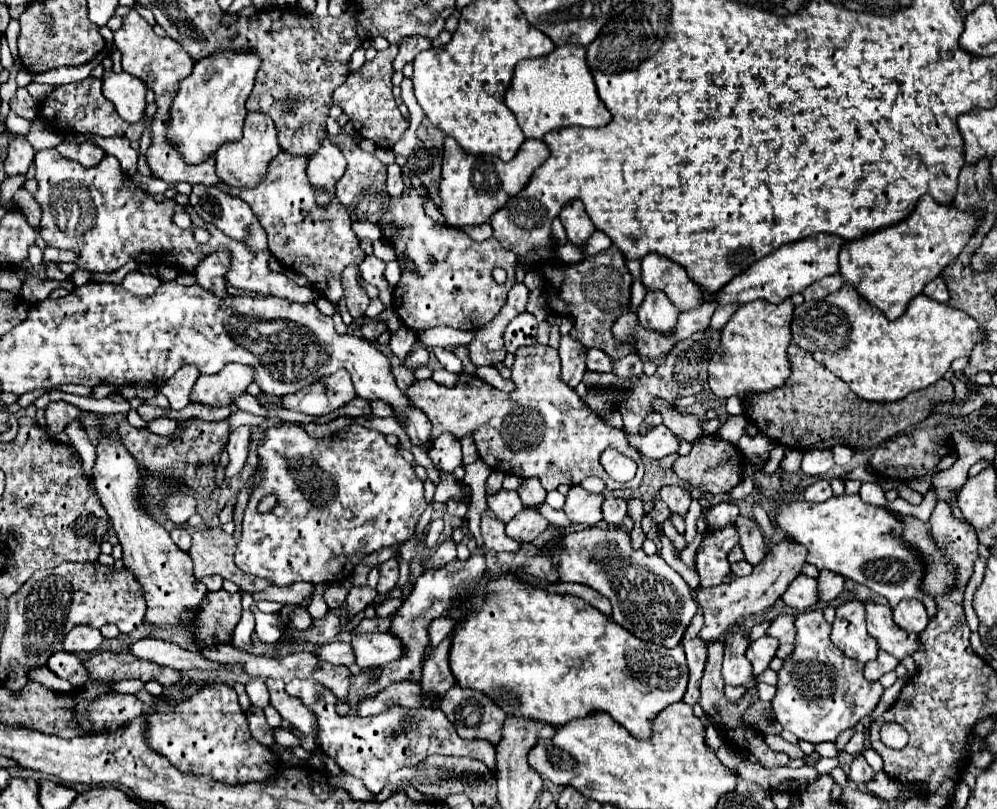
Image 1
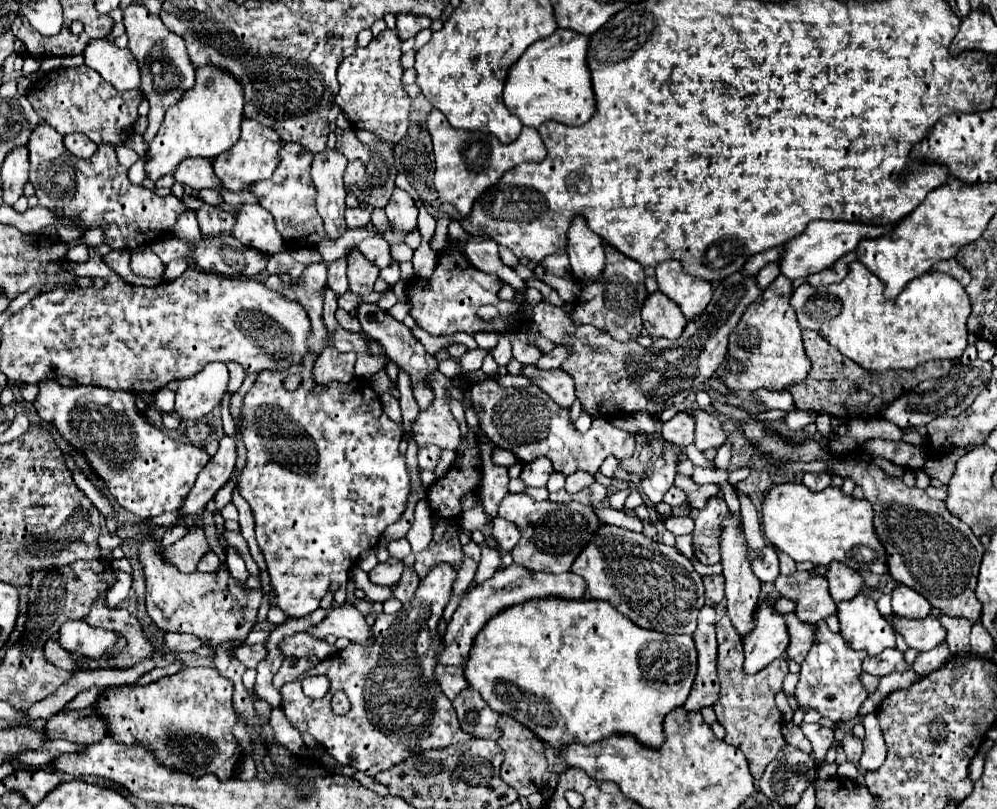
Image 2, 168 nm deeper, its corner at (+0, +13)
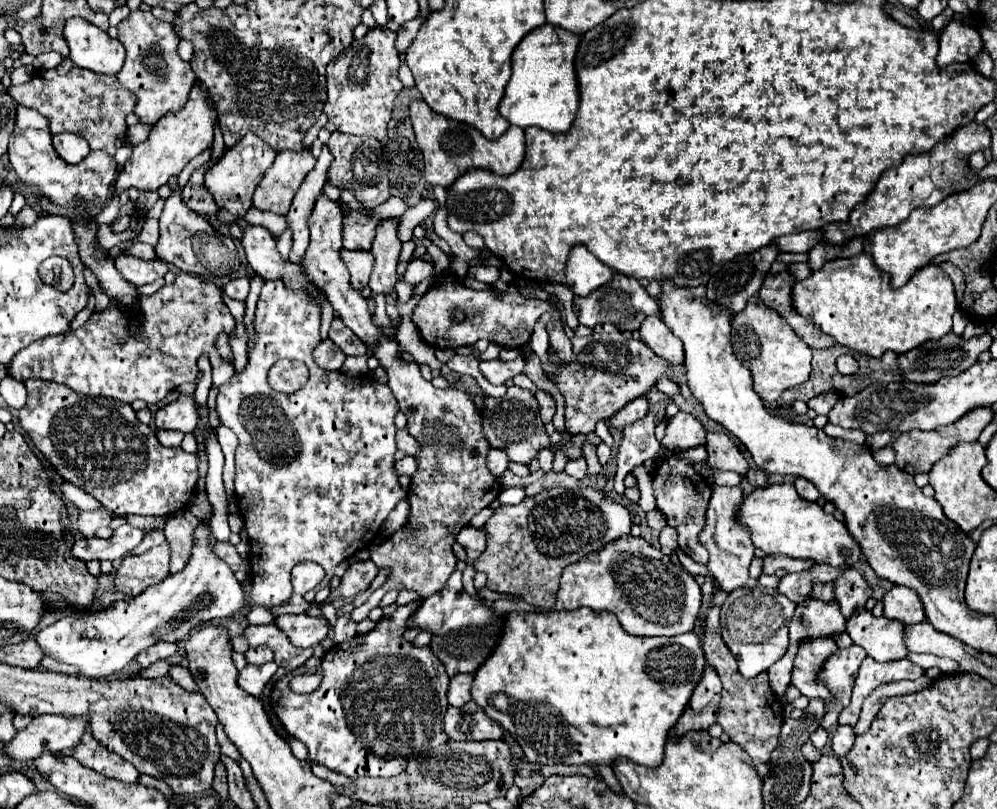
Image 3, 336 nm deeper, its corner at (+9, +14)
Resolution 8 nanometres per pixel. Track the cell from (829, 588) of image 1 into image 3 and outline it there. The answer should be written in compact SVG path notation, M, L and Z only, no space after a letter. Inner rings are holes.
M846 568L838 574L834 584L834 598L842 608L842 614L848 618L856 606L864 606L872 596L872 588L866 584L862 574L854 568Z

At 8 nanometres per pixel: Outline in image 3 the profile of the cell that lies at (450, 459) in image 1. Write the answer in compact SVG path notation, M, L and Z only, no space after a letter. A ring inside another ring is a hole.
M404 456L402 460L396 462L396 472L398 472L398 474L408 474L408 476L412 476L416 470L418 470L418 464L416 464L416 458L414 458L414 456Z

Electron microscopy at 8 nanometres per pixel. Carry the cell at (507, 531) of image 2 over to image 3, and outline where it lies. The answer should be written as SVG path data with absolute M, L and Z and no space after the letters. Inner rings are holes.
M464 526L460 530L460 534L456 536L456 540L466 548L470 560L478 560L480 552L484 552L486 544L488 544L486 532L482 528L478 530L478 528L472 528L472 526Z

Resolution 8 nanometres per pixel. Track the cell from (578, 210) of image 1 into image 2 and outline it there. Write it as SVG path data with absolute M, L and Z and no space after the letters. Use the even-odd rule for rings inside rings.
M575 219L569 229L567 255L571 271L579 281L597 281L605 269L603 239L587 229L583 219Z

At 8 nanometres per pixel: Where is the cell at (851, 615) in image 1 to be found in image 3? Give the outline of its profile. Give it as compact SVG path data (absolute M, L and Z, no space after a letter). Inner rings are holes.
M856 608L846 622L846 632L852 642L862 646L876 662L906 658L904 646L904 624L888 618L874 618L870 610Z

